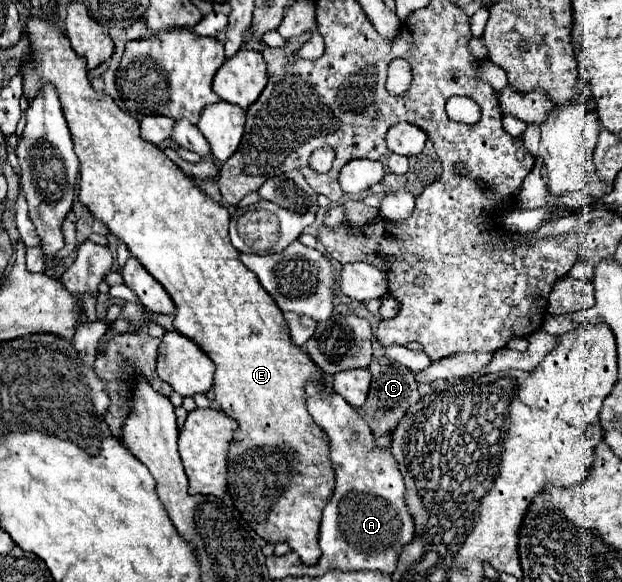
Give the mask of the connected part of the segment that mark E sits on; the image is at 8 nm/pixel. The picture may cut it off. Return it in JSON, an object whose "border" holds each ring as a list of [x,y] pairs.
{"border":[[[29,16],[25,22],[25,32],[31,42],[31,54],[19,64],[23,92],[31,102],[45,84],[53,84],[57,88],[75,144],[75,154],[81,162],[81,204],[85,204],[97,220],[101,220],[117,238],[121,238],[129,252],[145,266],[145,270],[167,290],[167,294],[171,294],[171,300],[175,302],[175,330],[199,344],[217,368],[213,384],[215,402],[239,424],[227,458],[229,494],[235,506],[263,540],[271,544],[285,542],[301,556],[305,564],[315,566],[321,554],[321,512],[335,490],[329,438],[323,434],[323,430],[319,430],[319,426],[315,426],[311,414],[307,414],[307,398],[303,398],[303,386],[319,378],[317,364],[303,348],[291,342],[283,312],[263,290],[255,274],[239,262],[239,252],[229,240],[231,216],[227,208],[203,194],[189,176],[175,168],[175,164],[159,146],[145,142],[139,136],[139,122],[125,114],[111,96],[93,90],[83,58],[73,52],[69,38],[61,28],[55,26],[55,22]]]}

